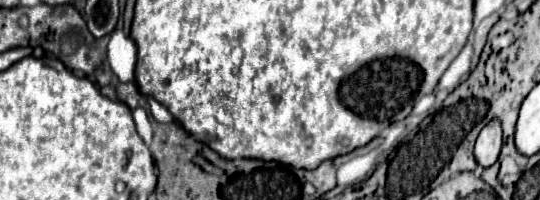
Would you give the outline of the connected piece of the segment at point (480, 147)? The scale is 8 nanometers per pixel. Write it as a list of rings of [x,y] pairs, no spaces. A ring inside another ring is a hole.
[[[491,120],[479,134],[475,144],[475,158],[481,168],[487,168],[497,162],[501,152],[501,122]]]

